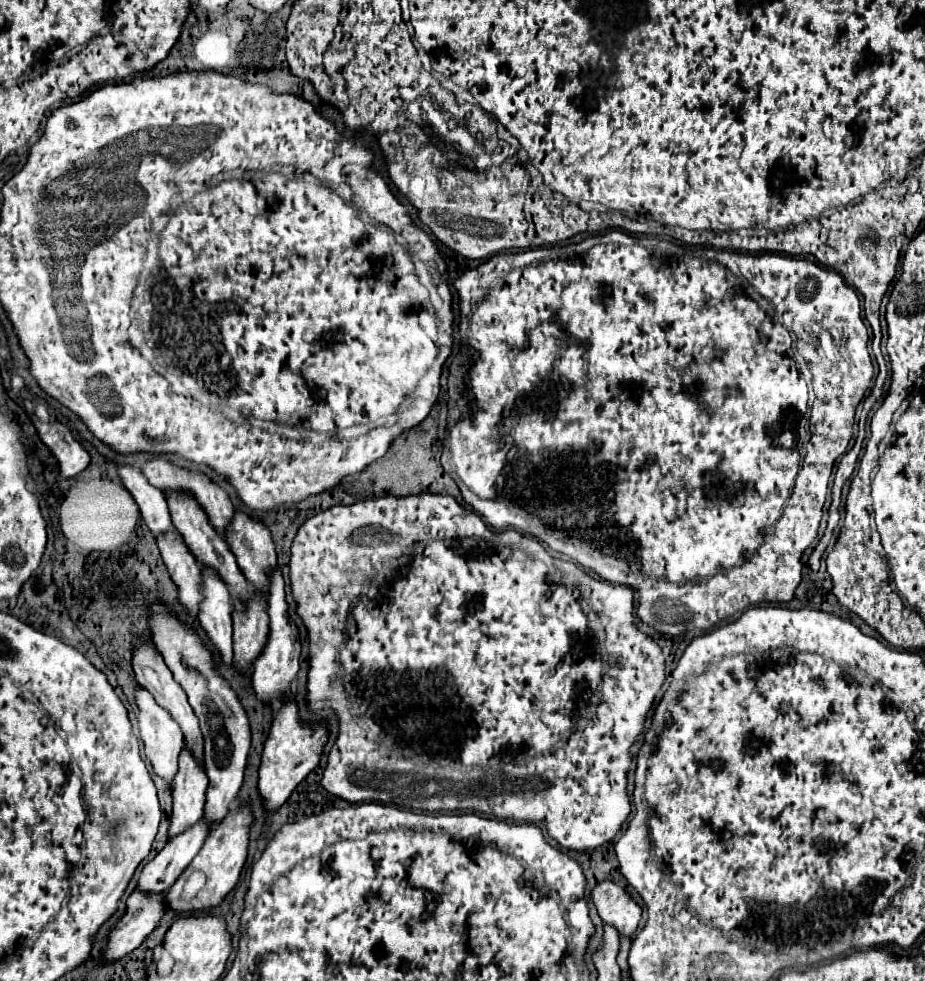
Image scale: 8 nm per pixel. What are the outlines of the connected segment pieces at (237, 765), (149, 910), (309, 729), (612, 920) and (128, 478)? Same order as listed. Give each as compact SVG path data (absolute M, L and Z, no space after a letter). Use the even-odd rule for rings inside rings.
M155 602L151 604L151 630L155 636L157 650L163 654L165 664L171 668L175 680L185 690L189 704L195 716L201 722L201 730L205 736L205 774L209 778L207 786L207 802L205 802L205 820L209 822L209 830L219 824L231 806L237 800L237 792L243 782L245 760L251 744L251 730L245 716L243 706L239 704L231 686L219 676L217 664L211 652L201 644L197 634L185 628L177 618L169 614L167 604Z
M133 892L127 898L127 910L113 926L107 936L107 946L103 950L103 962L119 960L133 952L149 932L155 930L157 922L167 914L167 906L161 896L149 896Z
M289 698L277 712L277 718L273 720L273 726L271 726L271 732L261 756L257 790L263 800L265 812L275 812L289 800L295 786L319 764L319 756L325 742L327 742L325 726L323 724L303 726L297 718L297 704L293 698Z
M605 880L593 888L591 898L601 920L617 928L619 936L631 938L635 934L641 920L641 906L623 888Z
M119 466L119 476L125 484L125 488L129 488L131 496L135 498L135 502L139 504L141 516L147 524L147 528L153 532L155 538L173 532L173 524L171 524L171 516L169 516L169 508L165 504L165 496L161 490L153 488L145 476L141 474L141 470L133 468L133 466Z

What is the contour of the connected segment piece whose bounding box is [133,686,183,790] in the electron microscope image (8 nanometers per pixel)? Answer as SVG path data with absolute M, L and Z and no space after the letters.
M137 688L137 696L135 696L135 714L137 714L137 734L143 740L143 756L145 762L151 766L153 774L157 774L159 778L163 778L167 782L167 788L173 788L173 778L177 774L179 768L179 756L183 750L183 736L181 736L181 728L177 728L175 720L169 720L169 714L155 704L153 696L149 696L149 692L145 692L145 688Z

